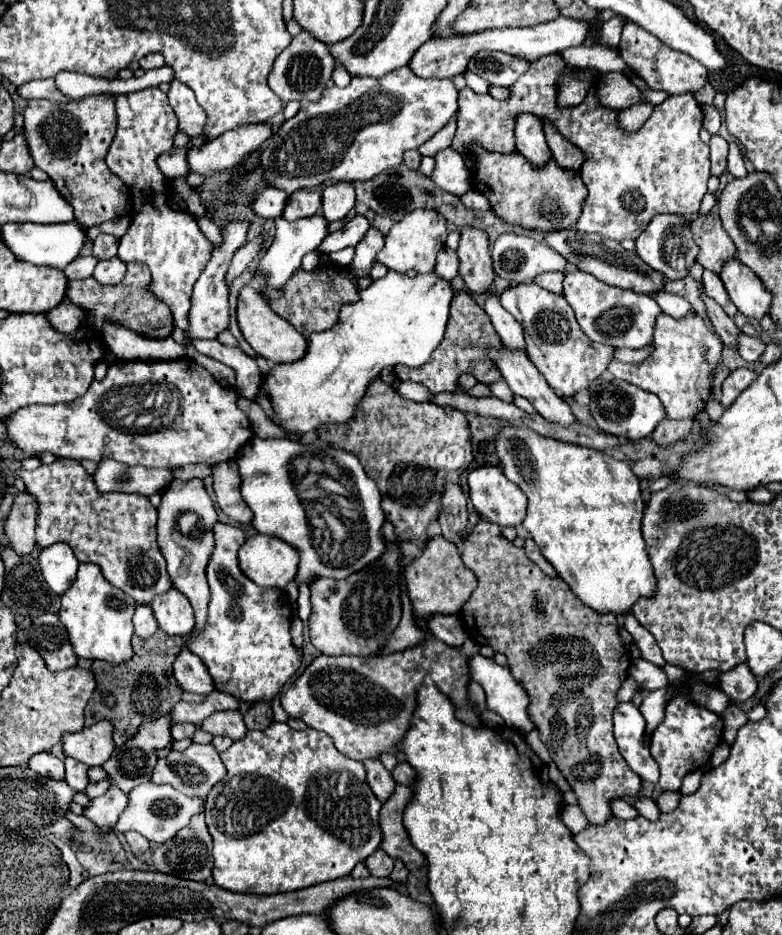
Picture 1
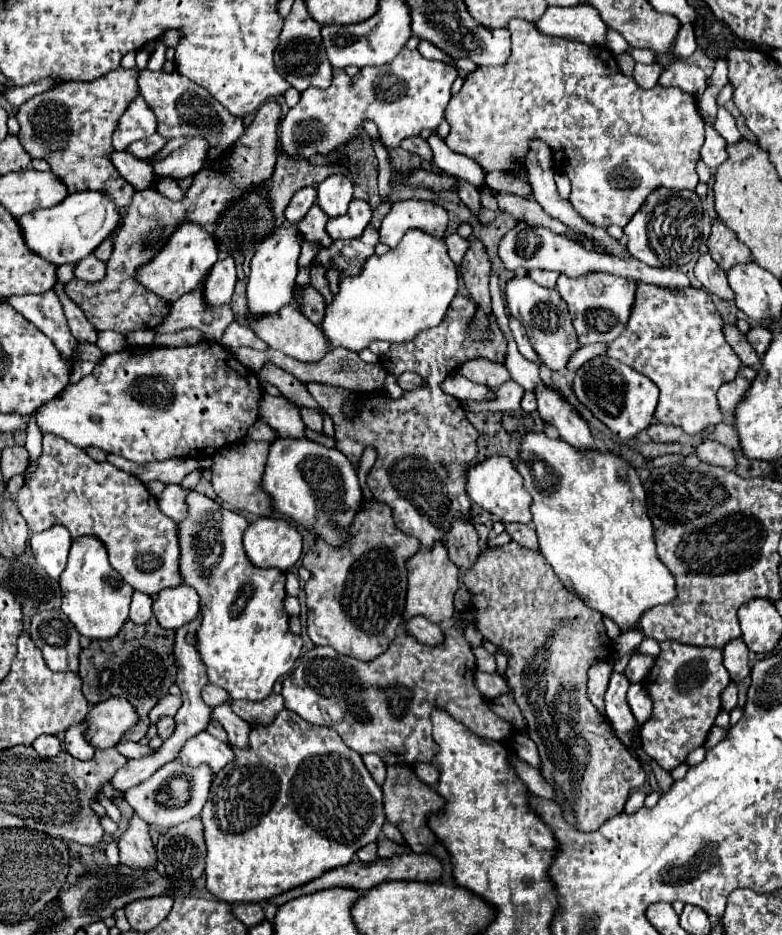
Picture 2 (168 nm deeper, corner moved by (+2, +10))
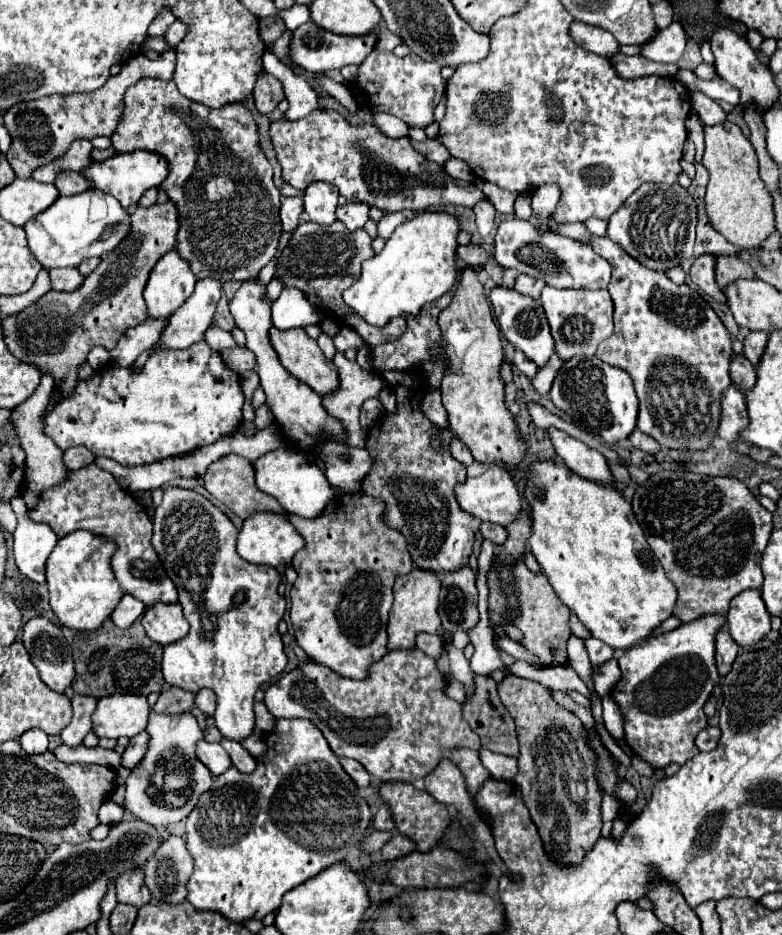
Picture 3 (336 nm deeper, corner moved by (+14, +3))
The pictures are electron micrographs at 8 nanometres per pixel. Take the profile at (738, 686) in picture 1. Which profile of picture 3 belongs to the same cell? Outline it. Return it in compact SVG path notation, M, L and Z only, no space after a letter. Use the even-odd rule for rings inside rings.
M720 629L716 635L716 665L718 665L718 673L722 677L730 671L738 651L740 651L740 647L738 647L738 643L732 641L730 633L726 629Z

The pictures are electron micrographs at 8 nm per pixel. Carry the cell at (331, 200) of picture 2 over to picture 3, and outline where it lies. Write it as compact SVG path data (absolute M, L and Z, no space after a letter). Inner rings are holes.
M314 181L304 189L304 211L310 221L320 225L330 225L336 221L338 207L338 187L326 181Z

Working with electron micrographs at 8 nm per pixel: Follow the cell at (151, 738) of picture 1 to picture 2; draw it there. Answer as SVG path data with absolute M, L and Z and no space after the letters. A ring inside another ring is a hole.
M166 694L164 698L160 698L160 702L150 710L150 722L158 724L160 718L164 716L174 716L178 712L178 706L182 706L182 700L178 696Z

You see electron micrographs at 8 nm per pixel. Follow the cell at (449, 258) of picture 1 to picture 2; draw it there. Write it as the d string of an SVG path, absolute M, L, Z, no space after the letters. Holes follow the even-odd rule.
M452 234L452 236L444 238L444 242L446 242L446 248L448 248L448 256L452 258L452 262L456 266L460 266L460 260L462 260L464 252L468 250L468 242L464 238L460 238L458 234Z

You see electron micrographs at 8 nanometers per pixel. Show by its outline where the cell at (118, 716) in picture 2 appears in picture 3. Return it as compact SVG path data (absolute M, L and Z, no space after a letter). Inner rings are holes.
M114 693L102 697L92 715L92 729L98 737L134 737L148 725L150 705L146 695Z

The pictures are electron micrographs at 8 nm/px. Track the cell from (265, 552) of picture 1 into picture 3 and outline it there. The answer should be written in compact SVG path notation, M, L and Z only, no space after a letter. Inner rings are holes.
M254 513L244 521L244 527L238 535L238 555L242 555L250 563L284 567L292 561L292 557L304 547L304 537L294 529L294 525L286 519L288 515L280 513Z

